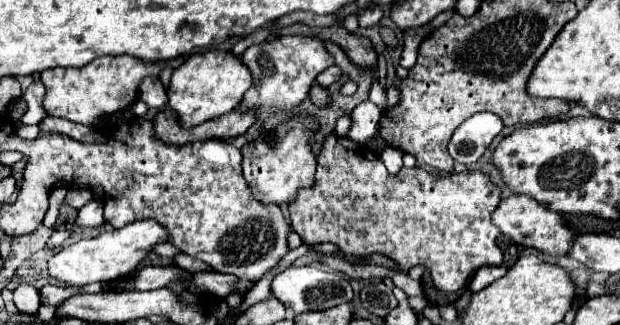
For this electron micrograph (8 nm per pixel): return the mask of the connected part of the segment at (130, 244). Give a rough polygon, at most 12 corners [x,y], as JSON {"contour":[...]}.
{"contour":[[134,221],[64,247],[52,277],[74,287],[138,267],[168,229]]}

